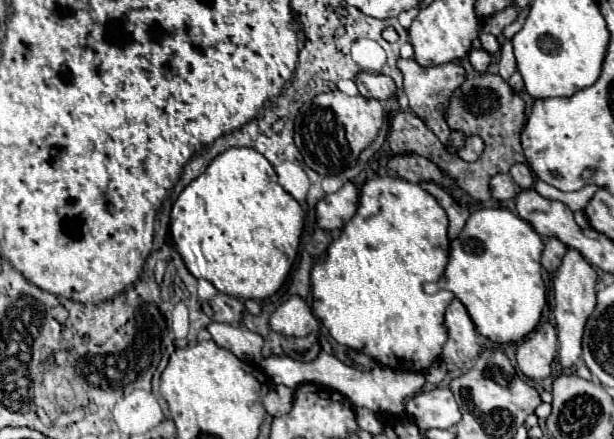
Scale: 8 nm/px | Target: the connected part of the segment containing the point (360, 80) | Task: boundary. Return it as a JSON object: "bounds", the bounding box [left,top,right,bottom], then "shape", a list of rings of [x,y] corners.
{"bounds":[355,73,397,99],"shape":[[[359,73],[355,79],[359,91],[363,97],[367,99],[391,99],[397,91],[393,79],[389,79],[387,75],[379,75],[379,73]]]}

